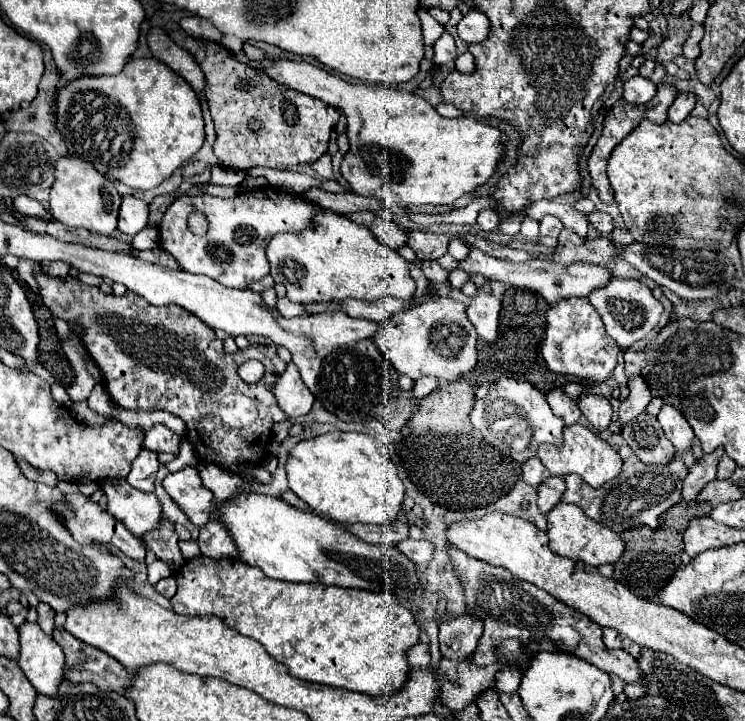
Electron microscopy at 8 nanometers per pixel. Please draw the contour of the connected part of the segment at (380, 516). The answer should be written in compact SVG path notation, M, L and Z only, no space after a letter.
M334 419L334 425L340 431L300 441L288 451L288 487L306 501L314 513L326 519L338 523L392 523L402 509L404 485L396 465L392 465L390 457L395 454L395 448L386 423L362 423L362 433L342 433L356 431L356 423Z

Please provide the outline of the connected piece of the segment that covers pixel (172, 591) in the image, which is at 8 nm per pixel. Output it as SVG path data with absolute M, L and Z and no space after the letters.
M174 577L160 579L154 587L156 587L156 591L158 591L160 595L164 595L164 597L168 597L168 599L176 595L176 581L174 581Z

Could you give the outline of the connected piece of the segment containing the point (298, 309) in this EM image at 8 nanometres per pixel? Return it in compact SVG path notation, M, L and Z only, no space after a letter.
M280 297L280 299L276 301L276 307L278 307L278 311L280 311L284 317L306 315L304 309L302 309L302 305L300 305L300 303L292 303L292 301L288 301L288 297Z

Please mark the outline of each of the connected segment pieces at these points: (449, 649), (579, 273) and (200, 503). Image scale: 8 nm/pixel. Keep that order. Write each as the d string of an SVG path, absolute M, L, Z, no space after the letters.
M460 615L440 625L440 653L450 661L464 661L476 649L482 635L482 621L474 615Z
M470 249L470 255L466 261L462 261L458 267L462 267L468 275L472 273L480 273L486 279L496 279L496 281L504 281L504 283L512 283L514 287L524 287L530 291L540 293L548 303L554 303L558 299L566 299L566 297L586 297L588 293L592 293L592 289L596 289L596 285L604 285L604 281L608 281L608 277L612 277L606 269L598 267L598 265L590 265L590 263L572 263L572 265L558 265L554 261L546 261L546 259L530 259L526 263L508 263L508 261L500 261L496 257L486 255L480 249Z
M184 467L176 473L168 473L162 485L194 525L202 527L208 523L214 507L214 495L202 485L196 467Z

